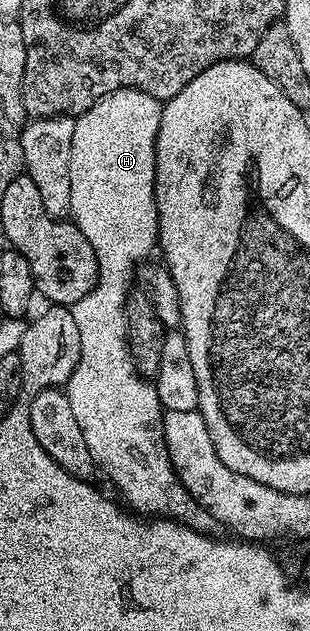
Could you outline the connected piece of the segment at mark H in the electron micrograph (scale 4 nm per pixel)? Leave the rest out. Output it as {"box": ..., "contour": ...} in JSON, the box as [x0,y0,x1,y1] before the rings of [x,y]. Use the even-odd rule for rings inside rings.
{"box":[63,88,222,537],"contour":[[[120,88],[118,92],[112,92],[109,96],[104,96],[99,102],[95,102],[95,106],[91,106],[83,115],[75,119],[75,138],[71,138],[71,220],[72,223],[76,224],[77,229],[81,231],[83,238],[87,238],[87,242],[91,242],[91,246],[95,250],[95,258],[97,259],[97,284],[83,298],[79,298],[79,302],[71,305],[76,329],[79,330],[81,357],[79,358],[78,365],[75,366],[74,373],[71,374],[68,383],[65,384],[63,391],[69,397],[71,411],[75,414],[75,418],[79,421],[79,426],[83,430],[83,442],[87,442],[87,450],[91,450],[91,458],[94,465],[100,471],[102,468],[109,475],[110,482],[125,495],[126,501],[124,500],[124,503],[134,513],[140,514],[145,518],[173,520],[177,524],[182,524],[191,530],[203,533],[204,536],[216,537],[222,531],[221,523],[211,514],[207,514],[207,510],[203,510],[203,506],[199,506],[195,502],[195,498],[183,486],[180,476],[177,475],[177,469],[173,467],[173,463],[169,457],[169,451],[165,445],[163,422],[161,421],[163,409],[161,407],[161,399],[157,393],[156,383],[150,382],[138,372],[134,360],[130,356],[130,337],[127,335],[127,301],[125,302],[125,295],[128,294],[129,283],[133,280],[133,263],[136,260],[143,259],[152,248],[154,251],[155,245],[159,240],[157,234],[157,203],[153,195],[155,194],[155,174],[157,173],[157,167],[155,166],[155,146],[157,145],[157,131],[159,130],[159,122],[161,121],[162,107],[162,101],[151,98],[151,94],[143,94],[134,88]]]}

